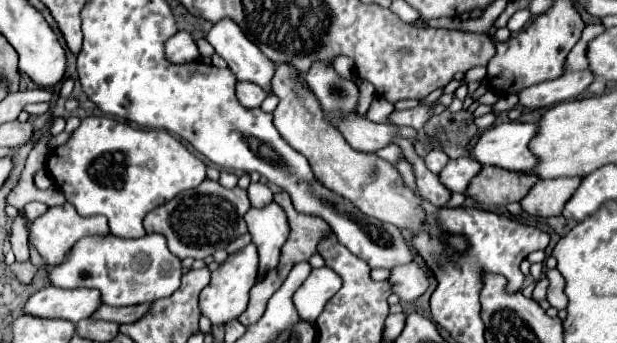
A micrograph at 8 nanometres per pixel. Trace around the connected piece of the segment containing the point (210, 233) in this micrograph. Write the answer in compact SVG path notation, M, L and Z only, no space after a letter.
M205 179L199 187L183 191L169 203L153 209L145 217L143 225L147 233L161 233L167 239L167 247L175 257L205 259L217 249L225 249L239 235L247 233L247 223L243 215L249 211L249 207L251 205L247 199L247 191L243 191L241 187L225 189L219 181Z

